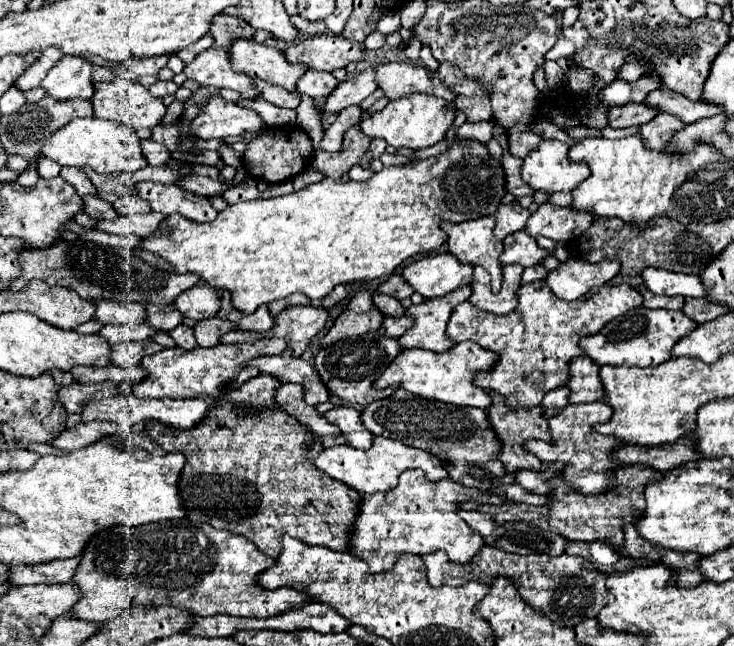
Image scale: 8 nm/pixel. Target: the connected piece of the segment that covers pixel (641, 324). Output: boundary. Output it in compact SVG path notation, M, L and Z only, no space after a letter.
M644 306L634 308L620 318L614 318L600 332L582 336L582 352L600 366L656 366L672 356L672 346L696 328L696 322L682 312L674 310L648 310Z

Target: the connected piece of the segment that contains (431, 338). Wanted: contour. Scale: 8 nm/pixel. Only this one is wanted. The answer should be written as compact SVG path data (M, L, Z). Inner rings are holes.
M462 286L450 292L448 296L424 300L418 306L410 306L406 310L406 316L412 318L414 324L398 338L398 344L402 348L426 348L434 352L450 350L454 342L446 338L446 322L454 306L466 302L468 296L470 296L470 286Z

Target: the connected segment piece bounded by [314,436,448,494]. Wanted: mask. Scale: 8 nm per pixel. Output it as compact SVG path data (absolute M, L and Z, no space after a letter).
M374 436L374 444L368 450L356 450L350 446L334 446L334 448L324 448L316 458L314 466L322 470L326 476L344 482L346 486L358 490L360 494L376 494L376 492L386 492L398 484L398 476L408 470L408 468L420 468L424 470L428 480L444 480L448 478L446 468L442 462L424 450L410 448L406 444L400 444L390 438Z

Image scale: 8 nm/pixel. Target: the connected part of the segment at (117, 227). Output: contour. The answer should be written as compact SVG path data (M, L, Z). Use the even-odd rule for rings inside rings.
M148 212L148 214L134 214L134 216L118 216L114 220L96 220L94 230L106 232L106 234L116 234L116 236L126 236L126 234L136 234L136 236L148 236L158 228L158 222L164 220L166 216L158 212Z

